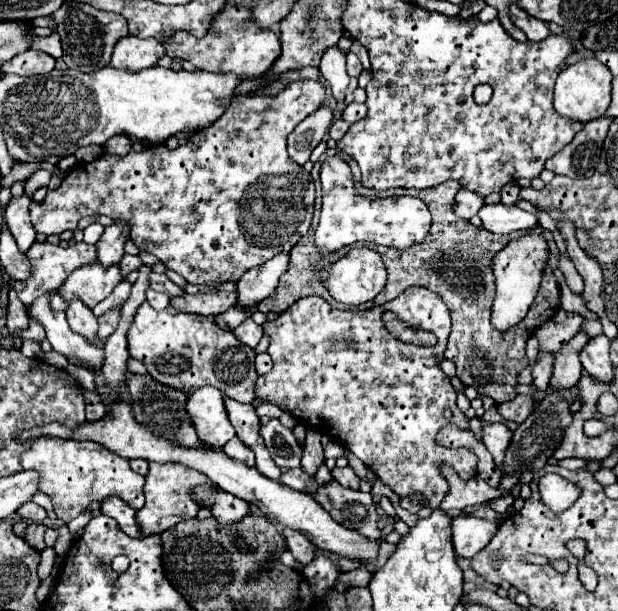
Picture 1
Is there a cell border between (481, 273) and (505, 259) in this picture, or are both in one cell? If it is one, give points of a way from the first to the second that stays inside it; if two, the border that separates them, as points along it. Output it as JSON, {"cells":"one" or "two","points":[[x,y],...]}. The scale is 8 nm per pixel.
{"cells":"two","points":[[512,241],[504,249],[501,249],[493,259],[492,272],[494,275],[495,296],[490,310],[490,322],[494,327]]}

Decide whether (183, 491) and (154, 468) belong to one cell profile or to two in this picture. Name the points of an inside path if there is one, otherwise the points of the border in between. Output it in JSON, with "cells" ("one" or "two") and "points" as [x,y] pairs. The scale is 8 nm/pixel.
{"cells":"one","points":[[173,483]]}

